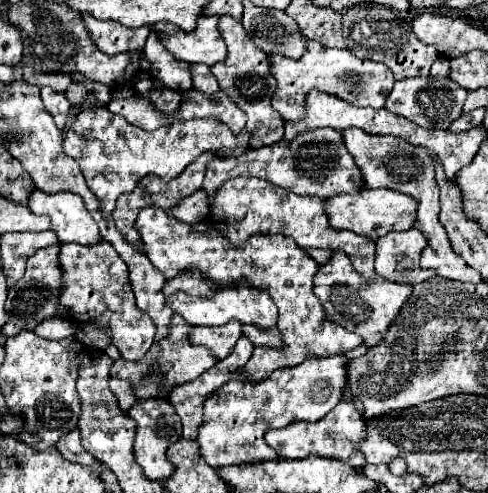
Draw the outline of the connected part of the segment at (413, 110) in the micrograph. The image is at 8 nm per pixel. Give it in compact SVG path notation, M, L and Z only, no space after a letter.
M410 77L394 83L392 93L386 99L386 109L394 115L402 115L422 127L432 129L448 129L454 119L462 115L462 105L466 101L466 89L458 87L450 77L434 79L434 77Z

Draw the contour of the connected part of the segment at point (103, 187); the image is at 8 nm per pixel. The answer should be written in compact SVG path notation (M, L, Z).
M84 103L66 133L66 153L80 161L82 175L86 177L88 189L102 203L102 215L112 215L116 207L116 199L124 193L130 193L142 177L154 173L164 181L176 177L196 161L204 151L216 151L224 155L240 155L248 149L248 133L242 131L234 135L224 123L216 119L194 119L194 121L178 121L168 127L160 127L156 131L144 131L126 123L120 115L112 115L106 105L100 103Z

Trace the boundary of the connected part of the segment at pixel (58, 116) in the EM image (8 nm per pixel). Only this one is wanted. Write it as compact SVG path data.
M42 87L42 101L44 101L44 107L48 109L48 113L54 117L56 127L64 131L64 127L68 123L68 115L70 115L70 103L68 103L66 95L54 91L52 87Z

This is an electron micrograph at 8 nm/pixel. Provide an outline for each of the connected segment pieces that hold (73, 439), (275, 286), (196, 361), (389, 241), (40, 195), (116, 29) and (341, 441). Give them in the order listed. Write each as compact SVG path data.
M78 429L66 433L58 443L56 443L58 451L70 459L70 461L76 461L76 463L84 463L84 465L92 465L94 463L94 457L88 455L88 451L82 447L82 435Z
M144 207L140 211L136 229L146 245L148 259L166 275L166 279L178 275L178 271L198 269L214 287L232 287L240 281L246 281L250 287L270 293L272 301L278 307L278 331L282 335L282 351L256 347L246 367L240 367L236 371L238 375L246 373L250 383L260 383L272 371L298 365L306 357L330 357L362 345L362 337L326 319L322 303L312 291L314 275L318 273L320 265L292 239L286 239L282 235L256 235L246 243L234 247L220 235L218 229L210 227L208 223L182 223L156 207Z
M174 315L172 317L172 325L170 325L170 335L162 343L152 345L152 349L148 351L146 359L142 359L142 361L118 359L118 361L114 361L114 365L110 369L110 377L128 381L130 385L138 385L142 379L148 379L152 373L156 373L154 377L158 377L162 381L166 391L170 391L176 385L194 381L198 375L202 375L204 371L208 371L216 363L216 357L204 347L190 345L188 343L188 333L190 333L190 325L184 323L184 319L180 315Z
M408 229L408 231L398 231L384 235L382 239L376 241L376 273L382 275L384 279L392 279L395 271L402 273L402 279L408 283L422 283L430 277L434 277L434 271L422 271L420 269L420 251L426 247L426 237L418 229Z
M34 189L28 197L28 209L36 215L48 215L52 219L52 231L56 231L62 243L76 241L92 245L100 239L98 225L90 219L90 211L86 211L82 197L72 191L46 195L44 191Z
M82 15L86 29L90 31L98 49L106 55L116 55L124 51L142 51L146 37L150 35L150 27L142 25L138 29L126 27L118 21L100 21L92 15Z
M340 401L320 421L314 421L314 423L298 421L298 423L286 425L284 429L276 429L276 431L266 433L266 443L270 447L274 447L276 451L280 451L282 457L286 457L286 459L302 459L312 453L312 455L320 455L320 457L342 459L344 463L350 463L352 467L366 467L368 465L366 457L358 449L358 443L362 443L362 439L366 439L366 421L364 421L362 413L348 401Z

